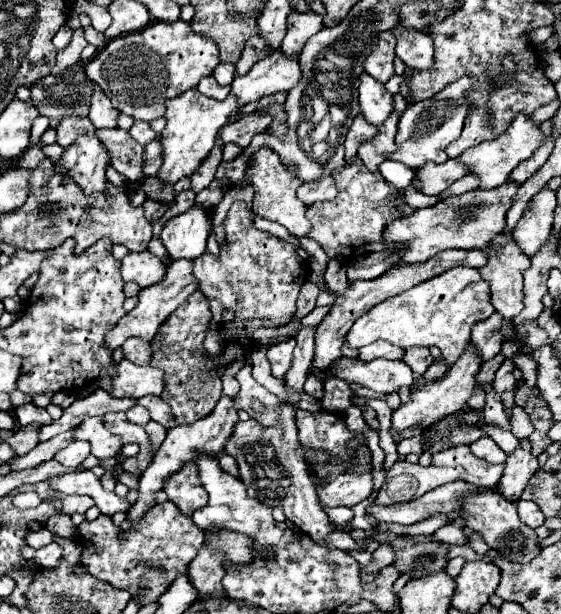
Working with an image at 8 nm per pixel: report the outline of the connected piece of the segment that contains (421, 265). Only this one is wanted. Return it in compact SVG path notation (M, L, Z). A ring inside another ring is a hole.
M443 250L437 256L433 256L431 260L417 262L417 264L401 264L397 268L391 268L383 276L379 276L375 280L353 280L353 282L349 282L347 290L343 294L337 294L337 298L333 302L335 306L331 306L329 314L315 328L315 356L313 356L313 364L309 368L309 376L307 376L307 382L305 382L305 392L309 396L317 398L317 400L323 398L323 378L317 376L315 372L325 372L335 358L343 356L341 354L341 346L343 346L345 334L349 332L351 324L359 316L363 316L369 308L373 308L375 304L383 302L385 298L391 298L391 296L397 296L403 290L409 290L411 286L417 286L417 284L421 284L421 282L425 282L429 278L439 276L443 270L449 270L449 268L455 268L455 266L481 268L485 262L487 262L487 252L485 250Z

